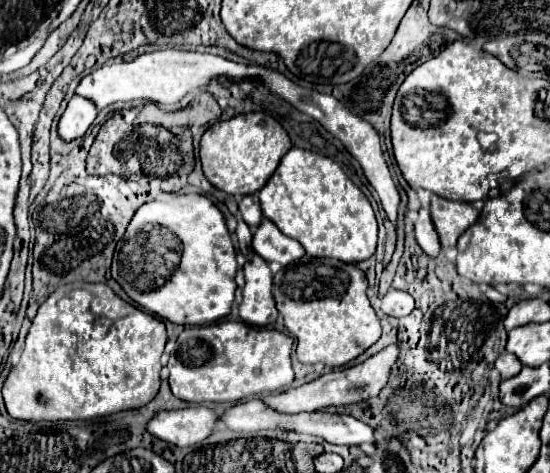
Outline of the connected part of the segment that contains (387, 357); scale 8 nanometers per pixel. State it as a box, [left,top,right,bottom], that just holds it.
[263,345,399,413]

